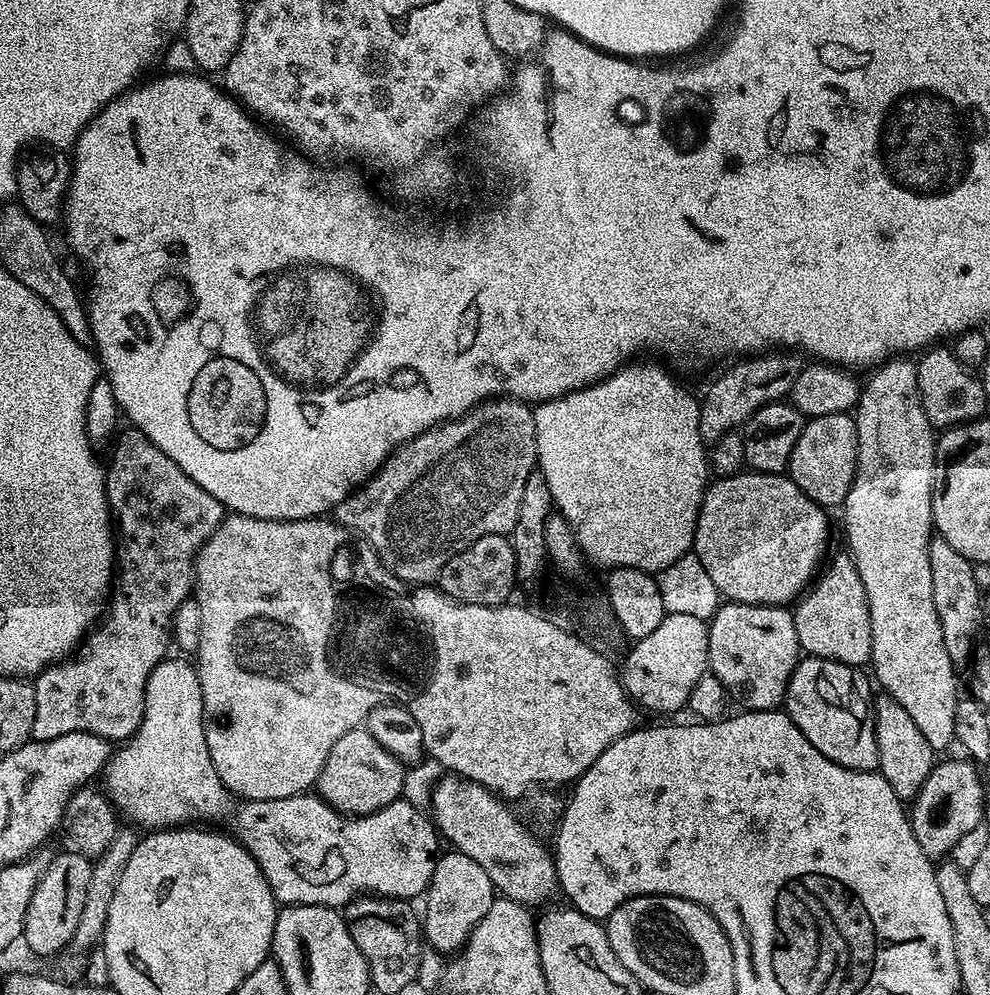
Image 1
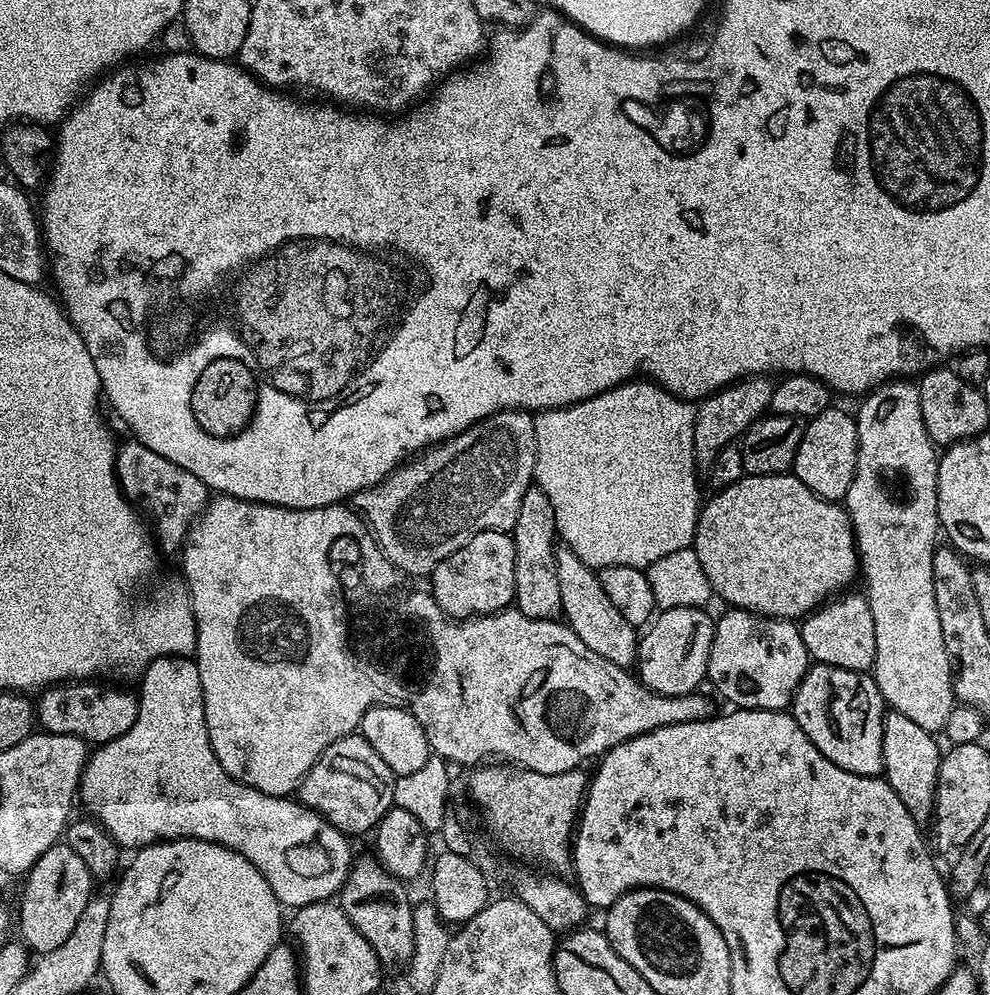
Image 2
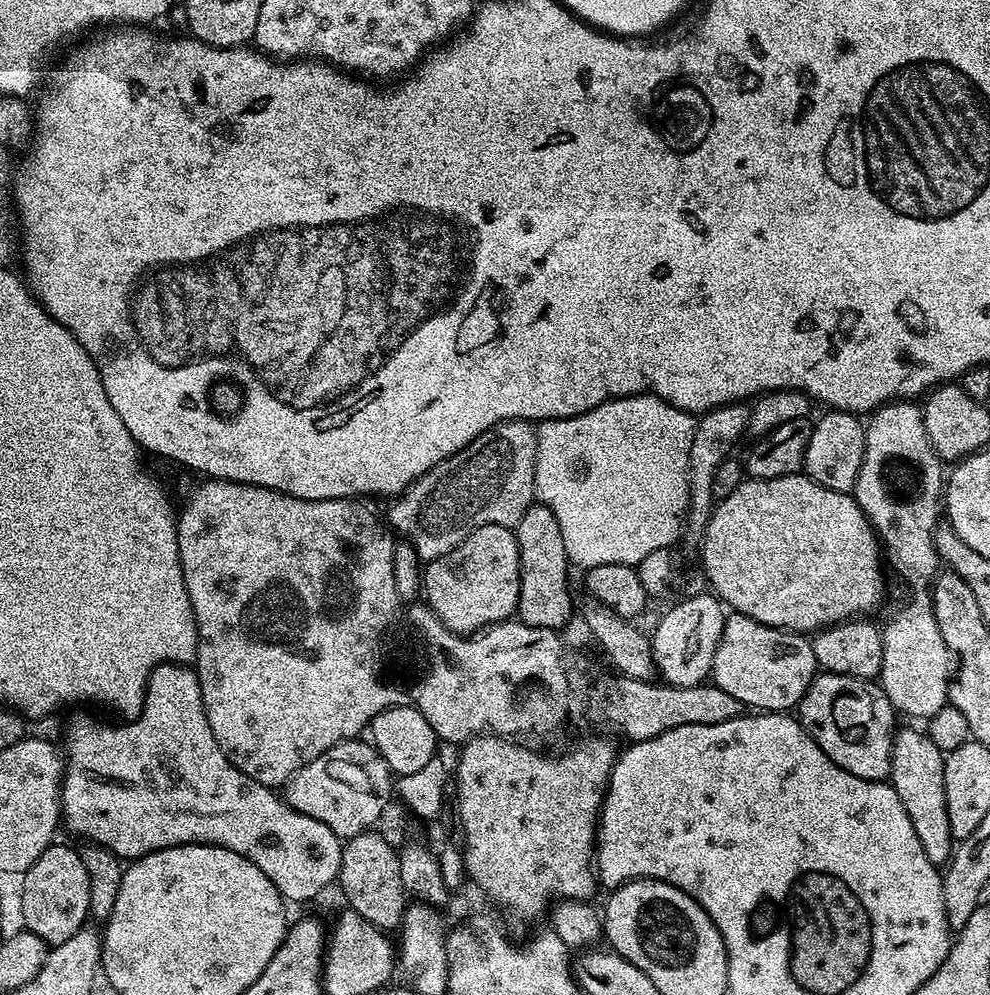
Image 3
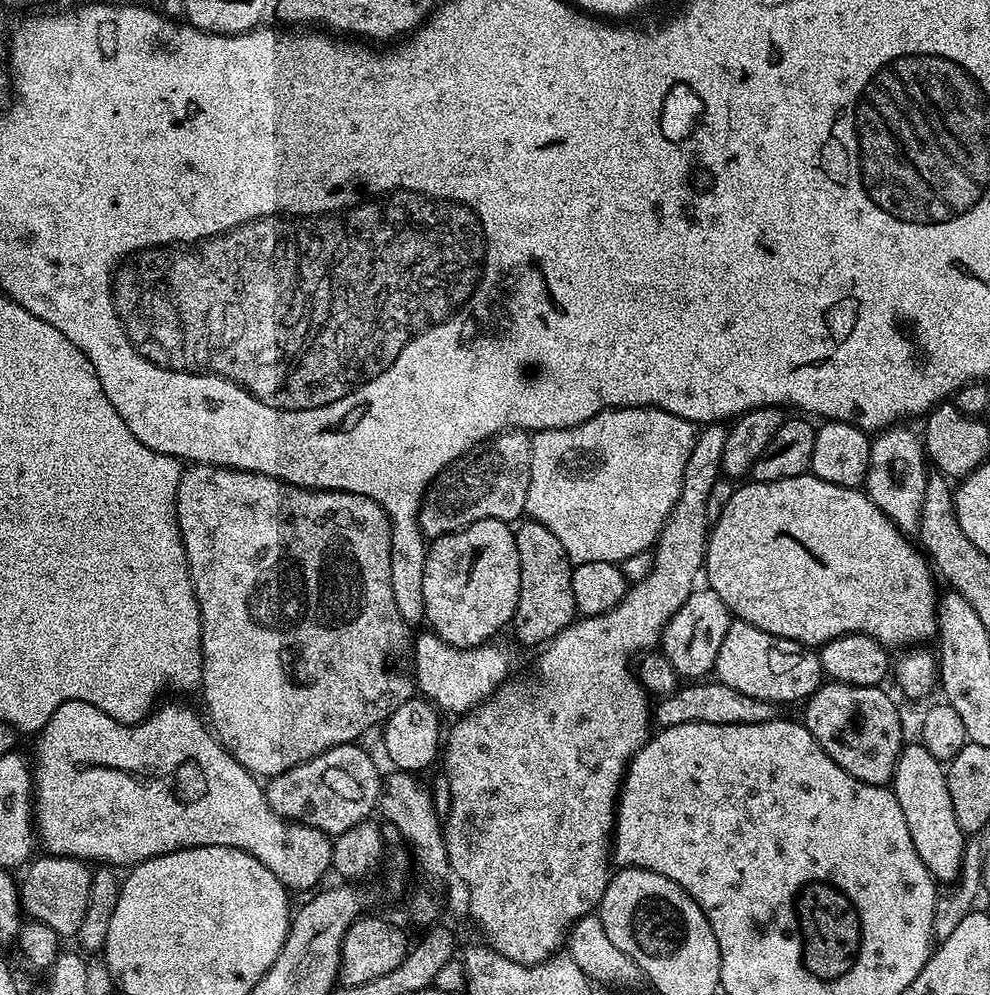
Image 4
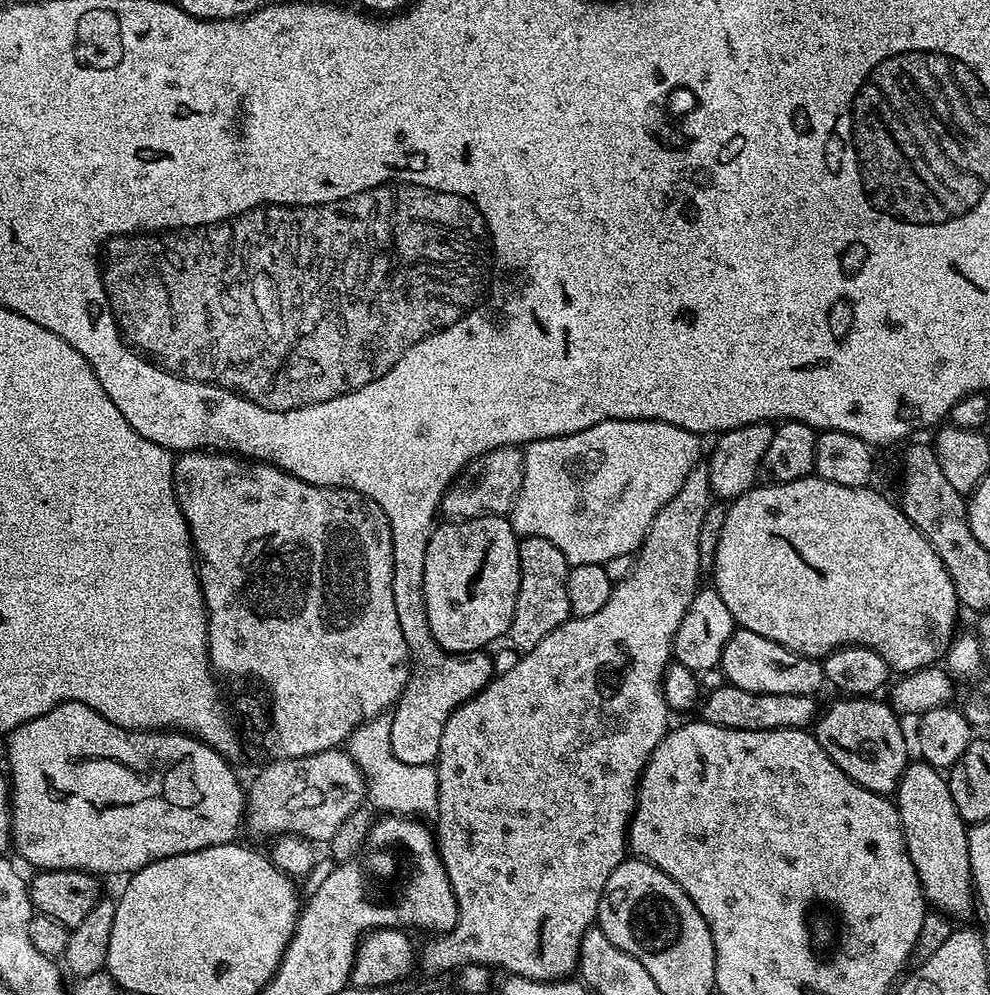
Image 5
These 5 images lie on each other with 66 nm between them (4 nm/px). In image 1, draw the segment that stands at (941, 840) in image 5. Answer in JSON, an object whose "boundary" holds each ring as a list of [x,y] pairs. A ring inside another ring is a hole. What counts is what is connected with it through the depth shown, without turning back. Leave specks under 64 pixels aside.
{"boundary":[[[880,694],[875,697],[874,707],[876,710],[876,721],[874,730],[876,731],[876,741],[878,742],[878,762],[880,775],[890,782],[894,794],[905,802],[911,802],[916,799],[920,792],[922,782],[930,778],[932,765],[937,763],[937,753],[926,742],[926,737],[922,730],[918,730],[917,724],[910,718],[909,712],[898,706],[894,698],[887,694]]]}

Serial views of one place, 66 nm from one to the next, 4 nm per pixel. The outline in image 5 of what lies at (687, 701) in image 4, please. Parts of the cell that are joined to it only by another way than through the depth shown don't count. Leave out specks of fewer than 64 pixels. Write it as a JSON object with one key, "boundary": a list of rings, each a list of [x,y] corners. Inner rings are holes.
{"boundary":[[[725,682],[699,701],[698,716],[707,724],[721,724],[734,730],[807,729],[817,719],[816,702],[806,694],[754,694]]]}

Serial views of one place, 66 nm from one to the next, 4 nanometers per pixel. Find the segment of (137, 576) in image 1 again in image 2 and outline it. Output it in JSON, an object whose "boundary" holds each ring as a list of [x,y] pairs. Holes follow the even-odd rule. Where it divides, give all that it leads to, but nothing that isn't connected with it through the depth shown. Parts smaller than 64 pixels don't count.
{"boundary":[[[128,438],[116,450],[116,481],[120,483],[120,490],[133,502],[140,500],[139,507],[150,517],[154,525],[154,536],[159,547],[172,552],[181,547],[188,536],[188,529],[200,516],[208,504],[210,490],[190,470],[182,470],[170,458],[162,458],[162,454],[154,454],[150,446],[141,440]],[[65,682],[39,693],[34,716],[45,732],[81,736],[89,745],[99,746],[114,738],[122,738],[138,718],[140,701],[124,688],[111,688],[104,682]]]}

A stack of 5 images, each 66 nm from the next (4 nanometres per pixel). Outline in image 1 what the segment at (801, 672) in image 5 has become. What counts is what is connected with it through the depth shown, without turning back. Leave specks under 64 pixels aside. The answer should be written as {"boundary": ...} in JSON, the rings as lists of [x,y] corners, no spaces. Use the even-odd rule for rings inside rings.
{"boundary":[[[724,602],[719,605],[708,625],[708,666],[711,675],[715,676],[727,695],[734,701],[741,700],[743,707],[748,710],[776,710],[785,703],[788,695],[788,683],[794,674],[797,662],[802,658],[800,643],[798,642],[798,630],[794,630],[794,618],[787,607],[779,604],[737,604],[735,602]]]}

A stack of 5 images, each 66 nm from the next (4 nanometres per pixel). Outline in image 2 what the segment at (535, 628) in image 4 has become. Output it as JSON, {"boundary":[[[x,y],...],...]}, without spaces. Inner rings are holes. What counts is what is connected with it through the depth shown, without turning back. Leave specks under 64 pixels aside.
{"boundary":[[[533,486],[522,494],[522,506],[510,535],[514,542],[515,611],[526,614],[531,620],[557,619],[562,613],[562,594],[558,590],[556,569],[558,533],[554,506],[550,506],[550,498],[546,498],[542,489]]]}

